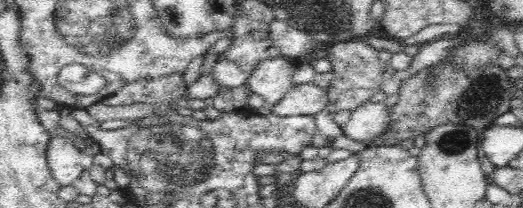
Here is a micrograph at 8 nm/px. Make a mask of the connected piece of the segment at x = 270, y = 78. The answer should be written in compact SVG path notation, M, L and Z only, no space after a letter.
M284 57L267 58L256 65L247 82L250 92L264 98L264 104L273 107L295 86L292 75L294 65Z

